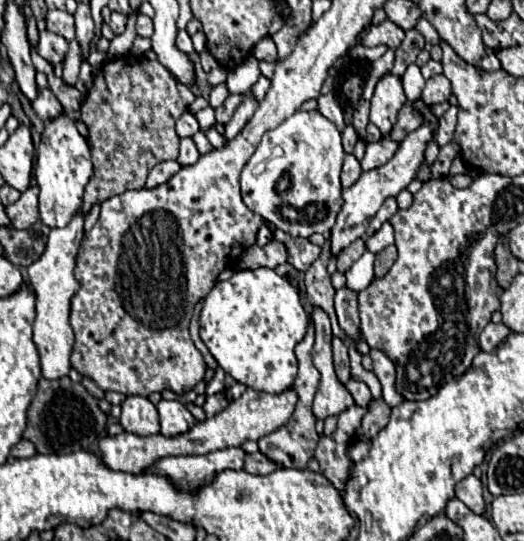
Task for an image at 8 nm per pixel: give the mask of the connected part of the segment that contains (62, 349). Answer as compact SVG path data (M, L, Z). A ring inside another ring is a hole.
M77 211L77 215L71 219L67 227L51 229L43 255L29 267L29 287L37 297L33 341L41 357L41 371L45 379L61 379L71 369L69 357L75 343L75 333L69 325L69 313L71 313L71 297L79 291L79 281L75 279L75 263L85 233L83 221L85 221L83 211Z

